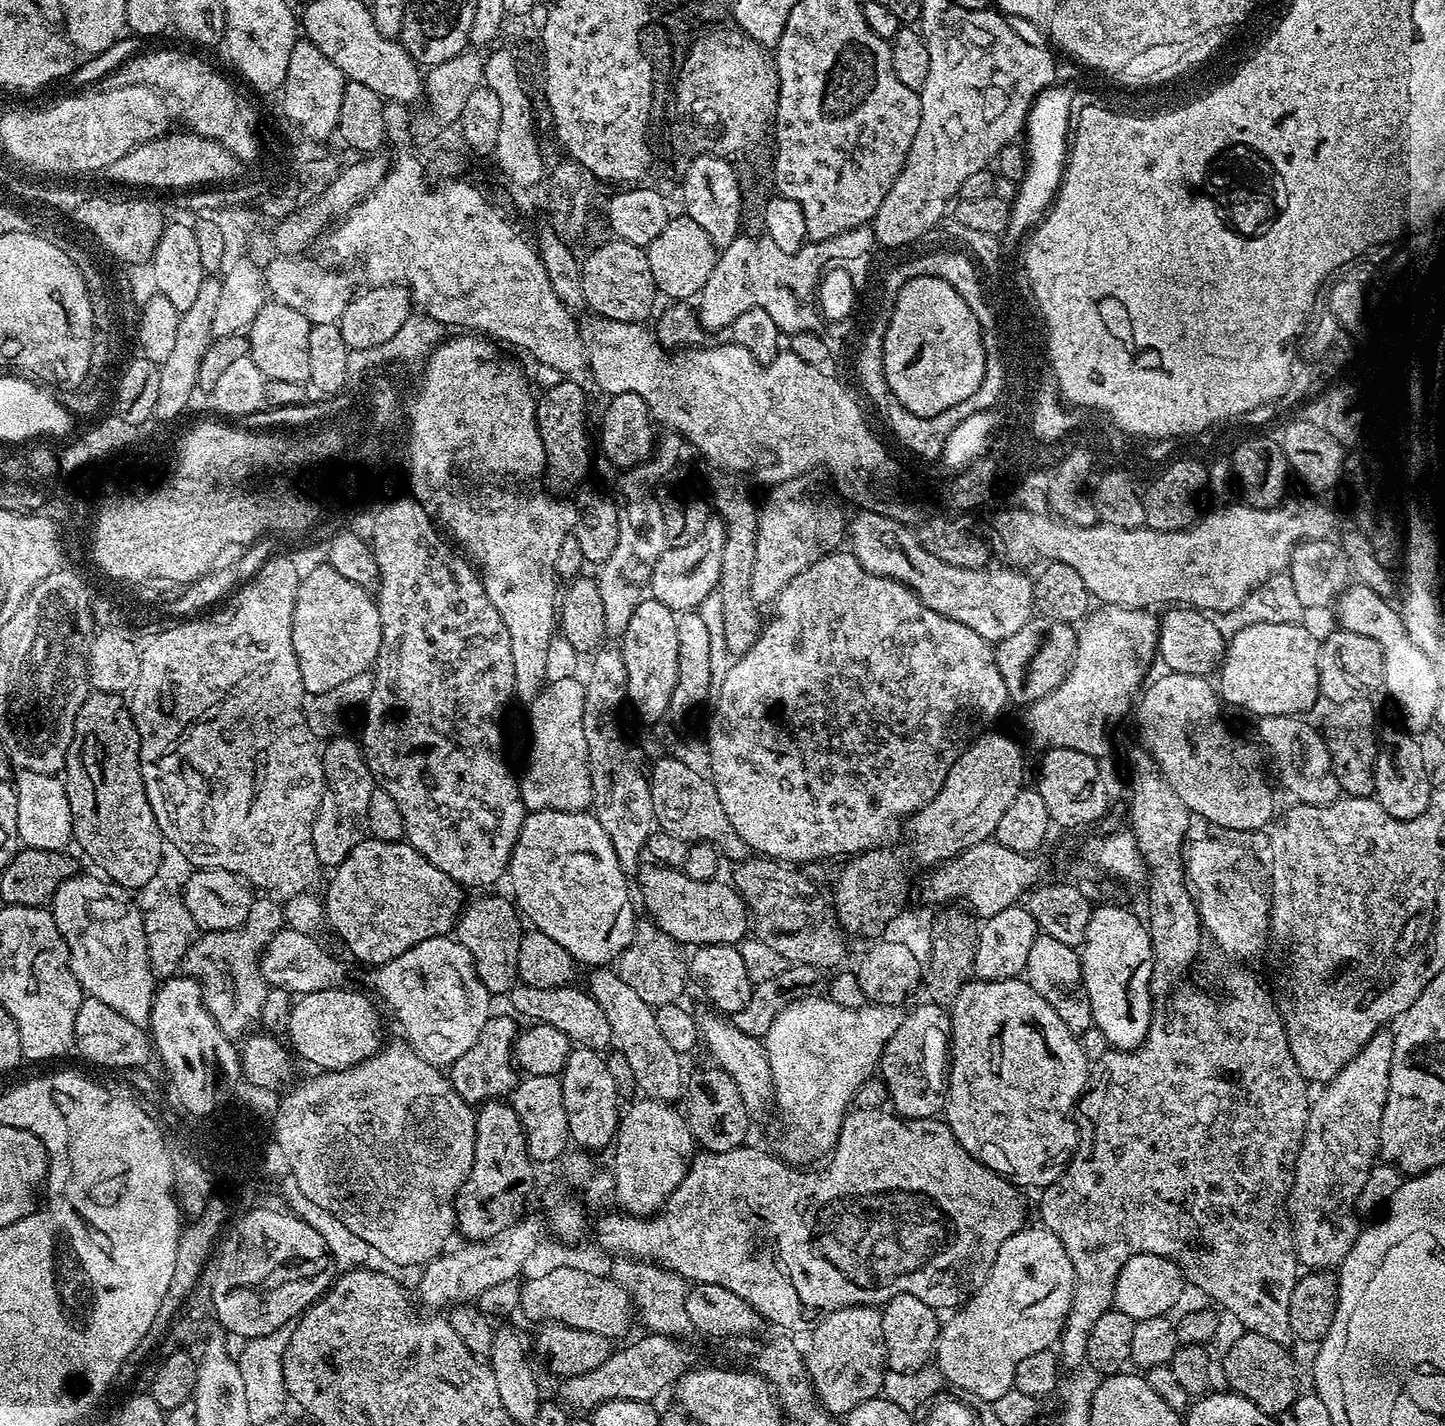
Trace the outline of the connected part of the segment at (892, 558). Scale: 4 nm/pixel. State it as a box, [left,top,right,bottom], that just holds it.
[846,511,1035,642]

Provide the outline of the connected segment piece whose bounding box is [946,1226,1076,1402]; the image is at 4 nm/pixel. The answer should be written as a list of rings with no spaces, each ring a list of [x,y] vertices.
[[[1025,1226],[1002,1242],[1002,1250],[998,1250],[998,1258],[994,1258],[994,1266],[990,1266],[990,1274],[986,1274],[982,1286],[978,1286],[973,1296],[969,1296],[968,1301],[946,1320],[949,1326],[964,1328],[964,1354],[968,1354],[964,1356],[964,1370],[968,1364],[967,1395],[980,1402],[995,1402],[1012,1390],[1018,1362],[1030,1354],[1052,1348],[1068,1323],[1068,1311],[1076,1285],[1074,1266],[1070,1266],[1070,1258],[1060,1239],[1046,1227],[1035,1227]]]

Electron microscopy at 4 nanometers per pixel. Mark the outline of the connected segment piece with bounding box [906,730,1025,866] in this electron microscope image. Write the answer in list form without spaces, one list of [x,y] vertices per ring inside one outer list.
[[[992,730],[981,731],[969,743],[950,766],[942,790],[907,821],[906,827],[913,832],[912,856],[918,863],[939,866],[970,846],[993,839],[1006,806],[1025,787],[1024,756],[1019,746],[1004,732],[988,731]]]

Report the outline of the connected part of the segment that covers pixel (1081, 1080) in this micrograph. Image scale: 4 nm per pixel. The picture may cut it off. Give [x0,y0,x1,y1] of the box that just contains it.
[946,978,1090,1190]

